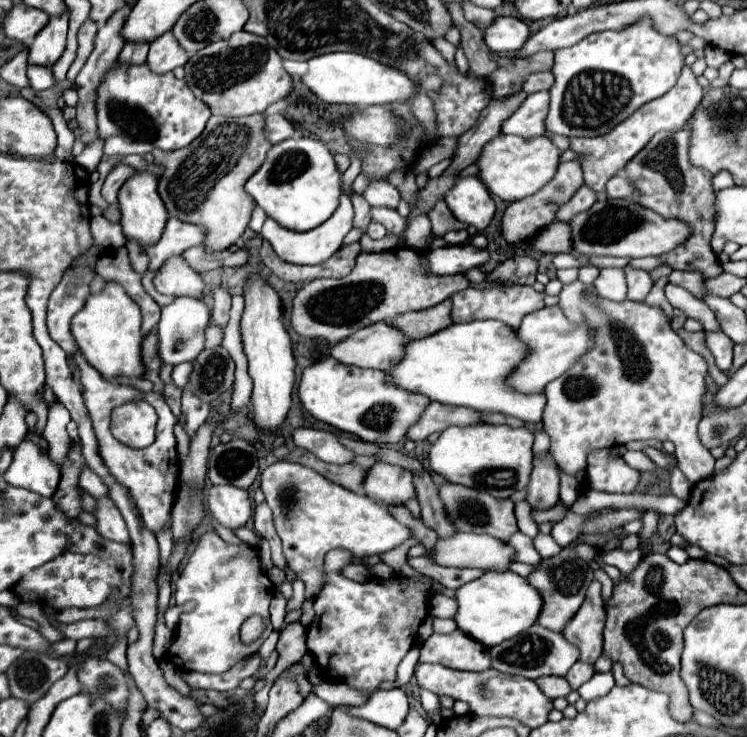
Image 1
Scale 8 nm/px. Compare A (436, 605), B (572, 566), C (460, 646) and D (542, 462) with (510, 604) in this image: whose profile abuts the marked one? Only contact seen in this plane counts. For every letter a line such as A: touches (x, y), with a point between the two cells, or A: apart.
A: touches (456, 608)
B: touches (539, 595)
C: touches (473, 638)
D: apart

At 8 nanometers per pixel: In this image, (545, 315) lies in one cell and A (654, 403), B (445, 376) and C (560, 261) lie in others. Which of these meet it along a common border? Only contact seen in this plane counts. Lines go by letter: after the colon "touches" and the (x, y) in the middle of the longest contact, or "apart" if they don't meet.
A: touches (580, 355)
B: touches (515, 368)
C: apart

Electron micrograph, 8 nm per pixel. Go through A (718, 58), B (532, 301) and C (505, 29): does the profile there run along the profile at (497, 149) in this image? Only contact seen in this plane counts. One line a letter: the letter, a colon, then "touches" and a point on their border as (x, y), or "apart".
A: apart
B: apart
C: apart

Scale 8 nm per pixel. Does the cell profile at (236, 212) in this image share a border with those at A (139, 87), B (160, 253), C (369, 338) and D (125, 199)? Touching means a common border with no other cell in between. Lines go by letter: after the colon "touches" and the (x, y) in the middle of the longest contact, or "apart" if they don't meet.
A: touches (187, 144)
B: touches (193, 223)
C: apart
D: touches (161, 198)

